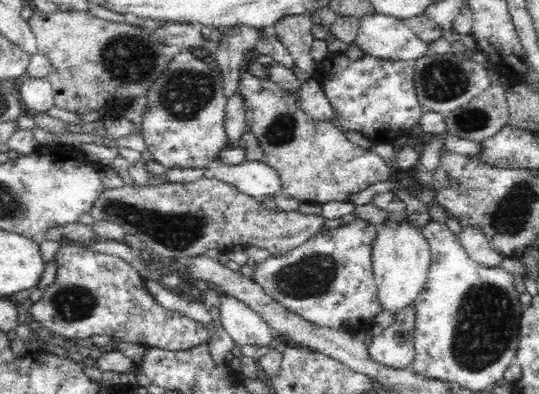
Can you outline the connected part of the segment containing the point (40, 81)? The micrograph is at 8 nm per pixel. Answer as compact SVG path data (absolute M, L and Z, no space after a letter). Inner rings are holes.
M27 78L19 81L19 93L23 107L29 114L42 113L55 107L54 90L51 81L45 78Z

